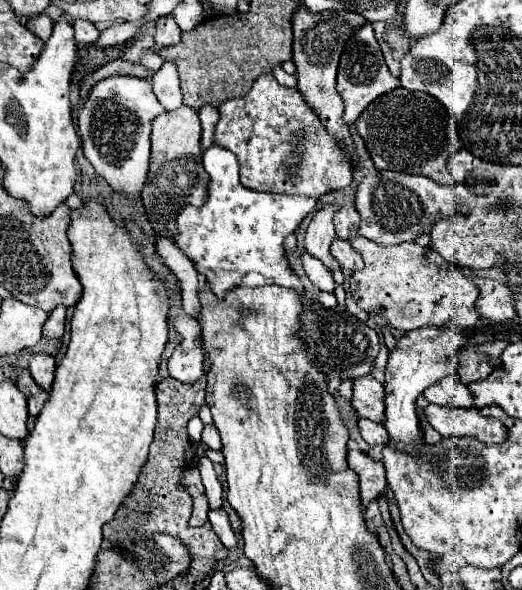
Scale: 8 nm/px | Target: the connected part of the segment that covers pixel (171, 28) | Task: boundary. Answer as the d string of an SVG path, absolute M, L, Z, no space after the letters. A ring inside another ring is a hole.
M162 16L156 20L156 46L164 48L164 46L172 46L180 42L180 28L174 22L172 16Z

